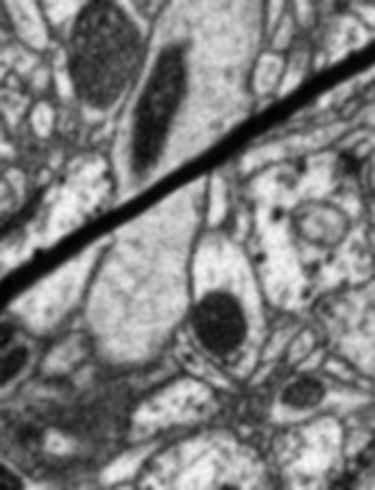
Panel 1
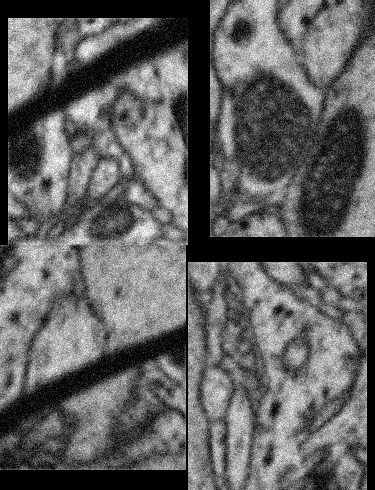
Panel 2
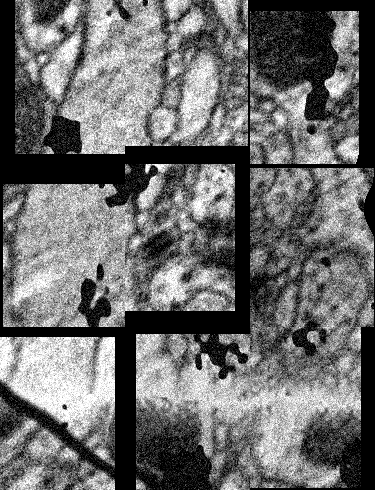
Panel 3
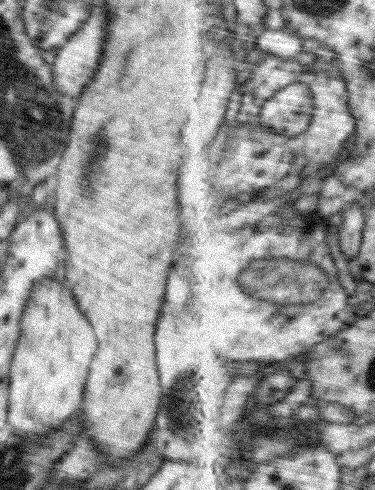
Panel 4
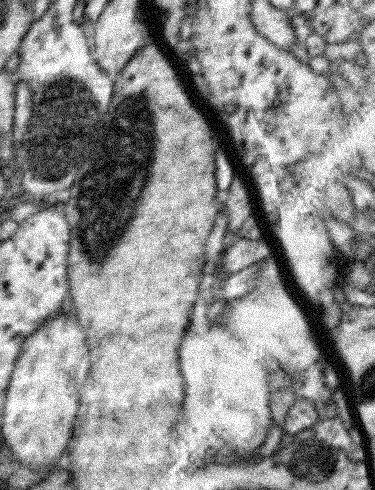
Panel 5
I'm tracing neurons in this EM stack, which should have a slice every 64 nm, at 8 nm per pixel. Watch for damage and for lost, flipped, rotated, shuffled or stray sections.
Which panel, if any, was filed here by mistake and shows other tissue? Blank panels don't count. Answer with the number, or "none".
none

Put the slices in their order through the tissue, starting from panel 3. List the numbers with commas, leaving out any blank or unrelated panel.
3, 4, 1, 2, 5

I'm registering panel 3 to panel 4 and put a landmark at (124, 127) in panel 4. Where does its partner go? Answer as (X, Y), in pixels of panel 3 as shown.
(105, 127)

